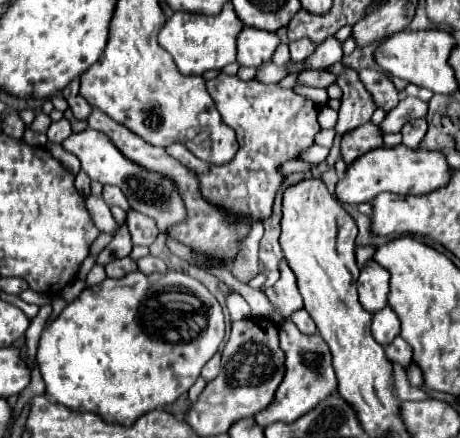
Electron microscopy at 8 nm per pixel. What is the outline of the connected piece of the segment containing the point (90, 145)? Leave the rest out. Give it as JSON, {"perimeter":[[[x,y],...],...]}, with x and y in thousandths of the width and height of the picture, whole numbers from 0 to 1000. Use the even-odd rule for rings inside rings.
{"perimeter":[[[189,290],[176,304],[154,304],[133,331],[137,331],[141,345],[150,345],[150,349],[159,349],[159,354],[172,358],[176,386],[202,413],[215,413],[224,422],[228,418],[254,422],[272,441],[272,450],[280,454],[285,477],[293,477],[302,486],[315,486],[328,500],[337,500],[337,509],[346,514],[350,527],[359,527],[367,514],[380,514],[380,509],[398,505],[398,495],[402,495],[402,468],[398,468],[389,441],[376,432],[372,413],[363,413],[350,400],[320,395],[315,386],[302,386],[285,368],[272,368],[272,358],[259,354],[259,340],[250,340],[250,331],[241,331],[241,322],[237,322],[233,308],[224,308],[224,304],[202,299],[198,290]]]}

